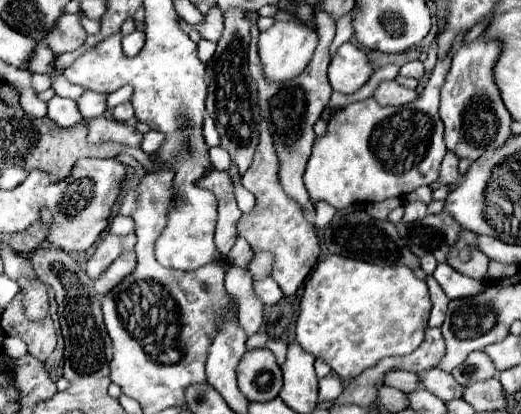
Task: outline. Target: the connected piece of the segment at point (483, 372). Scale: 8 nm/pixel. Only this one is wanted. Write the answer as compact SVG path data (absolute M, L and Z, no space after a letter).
M471 352L463 364L453 368L451 374L461 386L465 386L475 380L487 380L487 378L495 376L497 370L493 368L493 362L489 360L489 356L485 352Z

